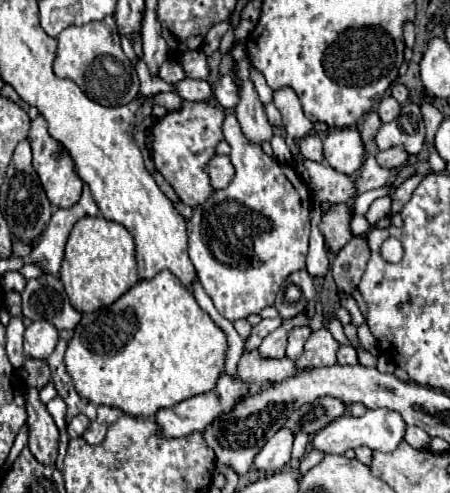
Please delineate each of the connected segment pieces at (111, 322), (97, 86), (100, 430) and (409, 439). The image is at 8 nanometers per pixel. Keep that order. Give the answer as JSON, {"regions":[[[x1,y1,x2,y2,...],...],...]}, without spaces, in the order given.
{"regions":[[[169,270,159,272,155,278,151,280,139,280,133,288,129,288,117,302,113,302,113,312,111,306,101,308,97,312,91,314,83,314,81,322,75,328,75,334,67,346,65,352,65,364,67,364,67,372,73,378,73,386,75,390,87,398,93,404,107,404,107,406,117,406,121,408,125,414,135,416,135,418,151,418,159,408,169,408,175,406,187,398,193,398,197,394,205,394,211,392,211,388,215,388,219,376,225,372,225,360,227,360,227,334,211,320,211,316,207,316,207,312,203,312,203,308,199,308,195,296,191,294,191,290,187,286,183,286,179,282,177,276,173,276]],[[107,16,99,22,65,28,57,36,57,58,53,62,53,72,59,78,73,80,91,100,103,106,129,104,139,94,139,78,121,50,113,16]],[[91,422,91,424,87,426,87,430,83,432,83,438,87,440,87,444,95,446,95,444,99,444,99,442,105,438,105,432,107,432,107,424]],[[407,426,405,430,405,442,411,444,413,448,419,448,419,450,425,450,429,448,429,434,417,426]]]}

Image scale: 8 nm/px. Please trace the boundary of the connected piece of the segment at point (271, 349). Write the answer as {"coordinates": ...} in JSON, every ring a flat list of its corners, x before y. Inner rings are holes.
{"coordinates":[[299,314,299,316,291,318,291,320,283,320,283,324,281,324,277,330,273,330,273,332,261,342,261,346,259,346,259,356,263,356,263,358,273,358,273,360,285,358,287,330,293,328,293,324,309,324,309,320,307,320,303,314]]}

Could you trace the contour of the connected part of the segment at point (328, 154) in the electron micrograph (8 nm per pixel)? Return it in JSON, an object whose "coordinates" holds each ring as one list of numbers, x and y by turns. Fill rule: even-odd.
{"coordinates":[[333,128,323,140,323,154,331,168,343,174,355,174,365,156,365,146,357,128]]}

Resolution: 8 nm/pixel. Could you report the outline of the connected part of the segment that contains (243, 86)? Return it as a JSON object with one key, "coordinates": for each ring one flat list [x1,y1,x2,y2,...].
{"coordinates":[[241,60,235,64,235,68,239,68,239,104,235,106,235,116,241,124,241,130,251,142,261,144,263,140,271,140,273,126,267,122,263,104,249,78,251,62]]}

